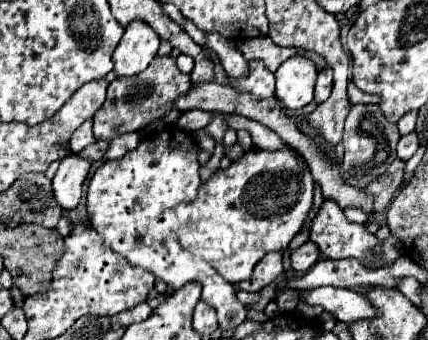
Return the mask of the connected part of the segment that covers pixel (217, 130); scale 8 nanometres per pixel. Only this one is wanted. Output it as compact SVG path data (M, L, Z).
M216 113L216 117L214 117L214 121L208 125L208 127L204 127L212 137L214 137L214 141L220 141L222 137L224 137L224 131L226 131L226 121L224 121L224 115L220 115L220 113Z

